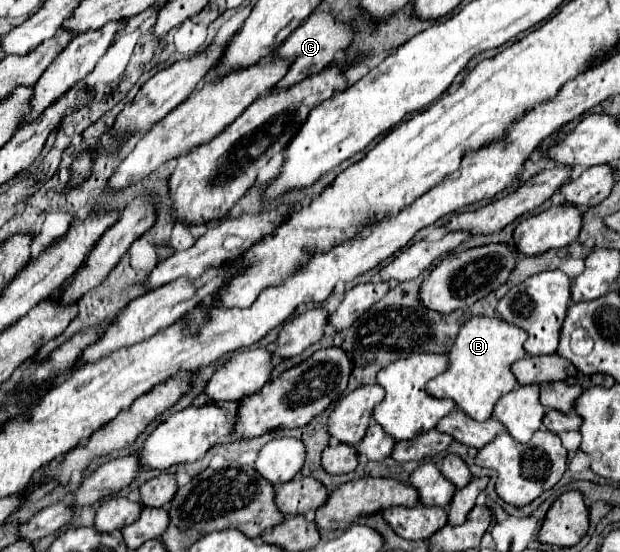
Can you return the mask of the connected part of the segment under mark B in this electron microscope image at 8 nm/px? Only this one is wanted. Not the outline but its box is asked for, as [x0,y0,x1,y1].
[427,316,527,420]

